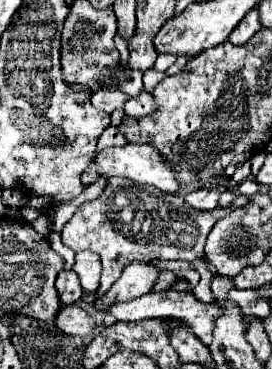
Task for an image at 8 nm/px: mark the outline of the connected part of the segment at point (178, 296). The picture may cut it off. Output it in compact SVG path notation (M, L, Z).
M161 291L161 293L147 293L143 297L135 297L131 301L125 303L115 303L107 307L107 315L113 315L119 321L141 321L141 319L159 319L159 317L169 317L169 319L179 319L183 323L187 323L193 333L205 343L211 345L213 341L213 329L215 329L215 321L223 315L223 309L217 303L203 303L199 301L191 291Z

